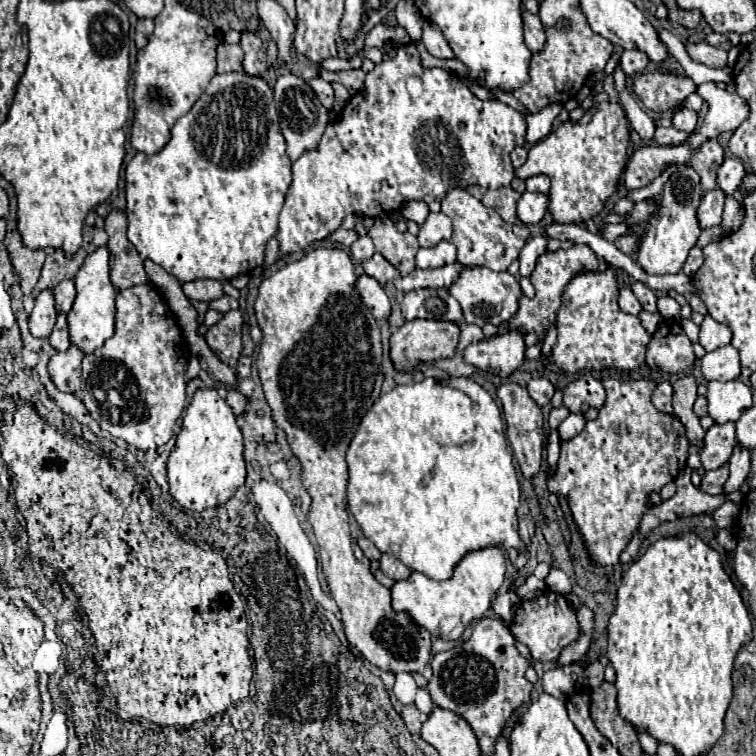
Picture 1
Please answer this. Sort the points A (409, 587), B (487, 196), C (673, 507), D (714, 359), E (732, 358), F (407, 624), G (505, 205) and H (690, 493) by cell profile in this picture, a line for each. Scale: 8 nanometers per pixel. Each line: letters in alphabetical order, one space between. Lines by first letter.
A
B G
C H
D E
F

